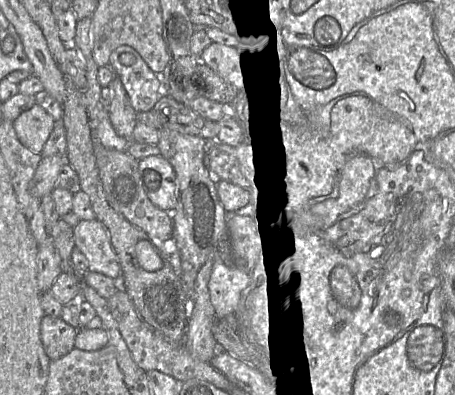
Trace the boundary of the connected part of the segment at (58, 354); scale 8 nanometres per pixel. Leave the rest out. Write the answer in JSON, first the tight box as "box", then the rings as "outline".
{"box":[40,315,78,361],"outline":[[[44,315],[40,325],[40,336],[51,361],[65,356],[75,348],[78,329],[66,323],[61,317]]]}

